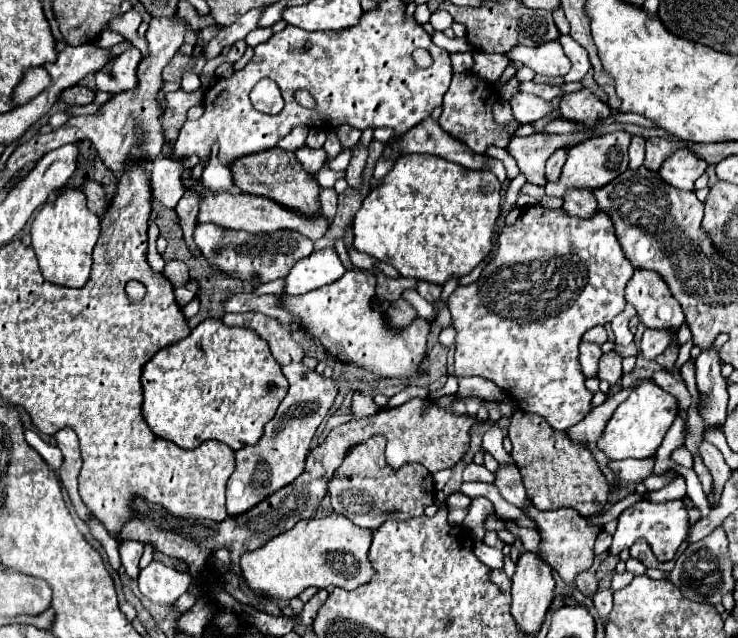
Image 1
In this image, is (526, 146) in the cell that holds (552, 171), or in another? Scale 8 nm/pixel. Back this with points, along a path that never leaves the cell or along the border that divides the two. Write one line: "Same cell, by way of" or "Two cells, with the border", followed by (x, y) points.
Two cells, with the border (548, 182), (545, 177), (546, 160), (557, 149), (567, 148)

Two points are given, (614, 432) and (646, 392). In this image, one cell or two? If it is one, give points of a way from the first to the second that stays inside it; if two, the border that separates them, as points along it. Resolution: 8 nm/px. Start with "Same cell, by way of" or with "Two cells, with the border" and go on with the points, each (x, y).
Same cell, by way of (634, 411)

